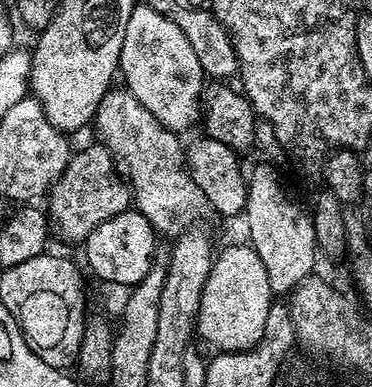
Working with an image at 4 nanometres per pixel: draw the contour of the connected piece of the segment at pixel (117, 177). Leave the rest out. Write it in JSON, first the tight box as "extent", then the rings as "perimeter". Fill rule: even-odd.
{"extent":[48,143,132,242],"perimeter":[[[93,143],[87,149],[73,154],[68,167],[54,178],[49,190],[50,209],[48,221],[66,241],[85,242],[86,236],[104,219],[112,219],[112,215],[120,215],[131,208],[132,198],[130,186],[124,180],[116,158],[101,143]]]}

